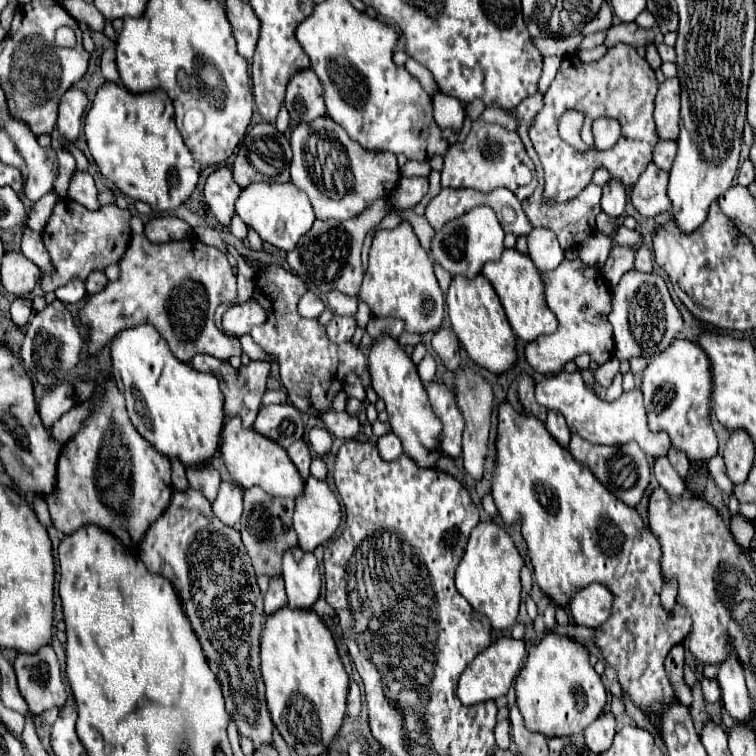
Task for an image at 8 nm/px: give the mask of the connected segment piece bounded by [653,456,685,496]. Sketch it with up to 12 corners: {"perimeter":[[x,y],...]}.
{"perimeter":[[667,456],[655,458],[657,482],[675,496],[685,494],[685,482]]}

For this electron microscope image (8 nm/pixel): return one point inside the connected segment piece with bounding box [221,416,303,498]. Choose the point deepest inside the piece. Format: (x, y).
(252, 460)

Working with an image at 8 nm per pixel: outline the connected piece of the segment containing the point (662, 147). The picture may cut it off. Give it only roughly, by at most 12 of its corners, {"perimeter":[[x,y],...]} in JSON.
{"perimeter":[[659,142],[653,150],[653,164],[669,170],[677,152],[675,142]]}

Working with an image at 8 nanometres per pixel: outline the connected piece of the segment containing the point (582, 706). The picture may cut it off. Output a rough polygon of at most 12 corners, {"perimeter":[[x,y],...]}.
{"perimeter":[[553,632],[515,678],[525,726],[581,734],[607,698],[585,646]]}

